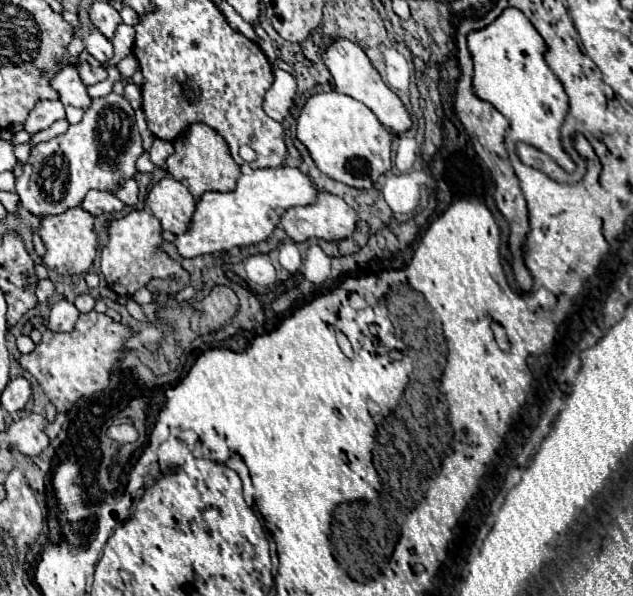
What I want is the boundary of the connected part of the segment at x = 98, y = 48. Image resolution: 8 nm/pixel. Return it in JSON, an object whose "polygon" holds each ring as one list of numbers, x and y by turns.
{"polygon":[[99,30,91,32,89,36,85,36,83,42,85,42,87,52,89,52,93,58,97,58,99,62,103,62,103,64,113,56,113,44,111,44]]}

